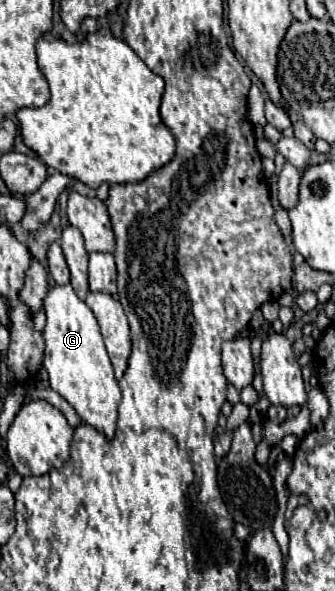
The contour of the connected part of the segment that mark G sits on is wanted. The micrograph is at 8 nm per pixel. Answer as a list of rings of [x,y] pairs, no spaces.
[[[69,283],[51,287],[43,301],[43,307],[47,313],[47,325],[43,331],[43,367],[49,373],[51,389],[57,391],[63,399],[67,399],[67,403],[77,411],[81,421],[105,433],[107,439],[113,439],[121,391],[117,387],[117,379],[113,375],[113,367],[105,351],[103,337],[93,311],[75,295]]]

